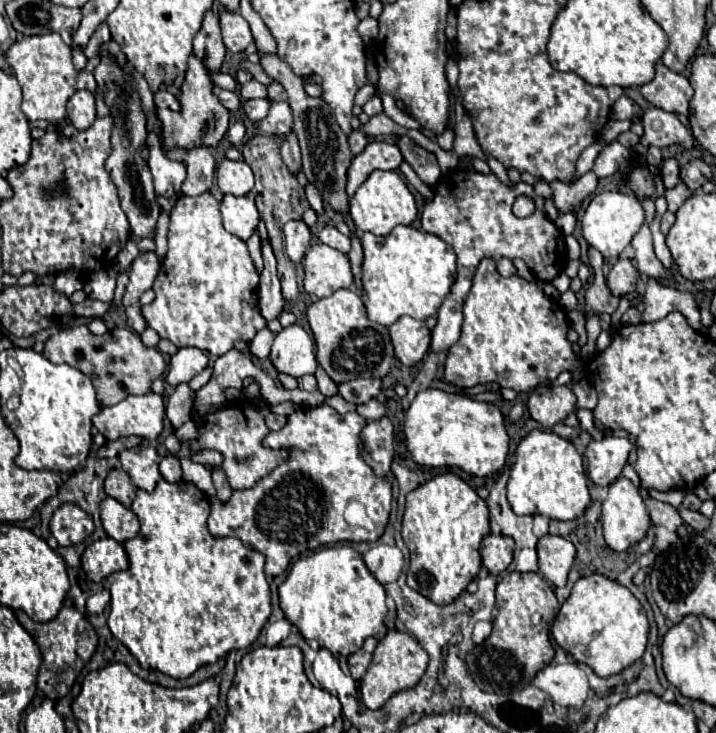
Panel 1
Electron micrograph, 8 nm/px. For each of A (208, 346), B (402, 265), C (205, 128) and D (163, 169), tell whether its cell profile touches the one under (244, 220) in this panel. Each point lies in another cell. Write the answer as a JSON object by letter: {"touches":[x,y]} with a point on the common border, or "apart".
{"A":{"touches":[225,228]},"B":"apart","C":"apart","D":"apart"}

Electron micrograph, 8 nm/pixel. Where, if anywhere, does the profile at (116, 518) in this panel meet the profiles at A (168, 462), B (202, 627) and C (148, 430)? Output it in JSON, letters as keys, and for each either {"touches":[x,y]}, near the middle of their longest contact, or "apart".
{"A":"apart","B":{"touches":[139,525]},"C":"apart"}

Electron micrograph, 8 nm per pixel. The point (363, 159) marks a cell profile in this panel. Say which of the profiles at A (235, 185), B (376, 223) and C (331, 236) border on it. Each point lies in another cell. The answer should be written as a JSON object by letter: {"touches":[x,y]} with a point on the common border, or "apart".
{"A":"apart","B":{"touches":[369,175]},"C":"apart"}

